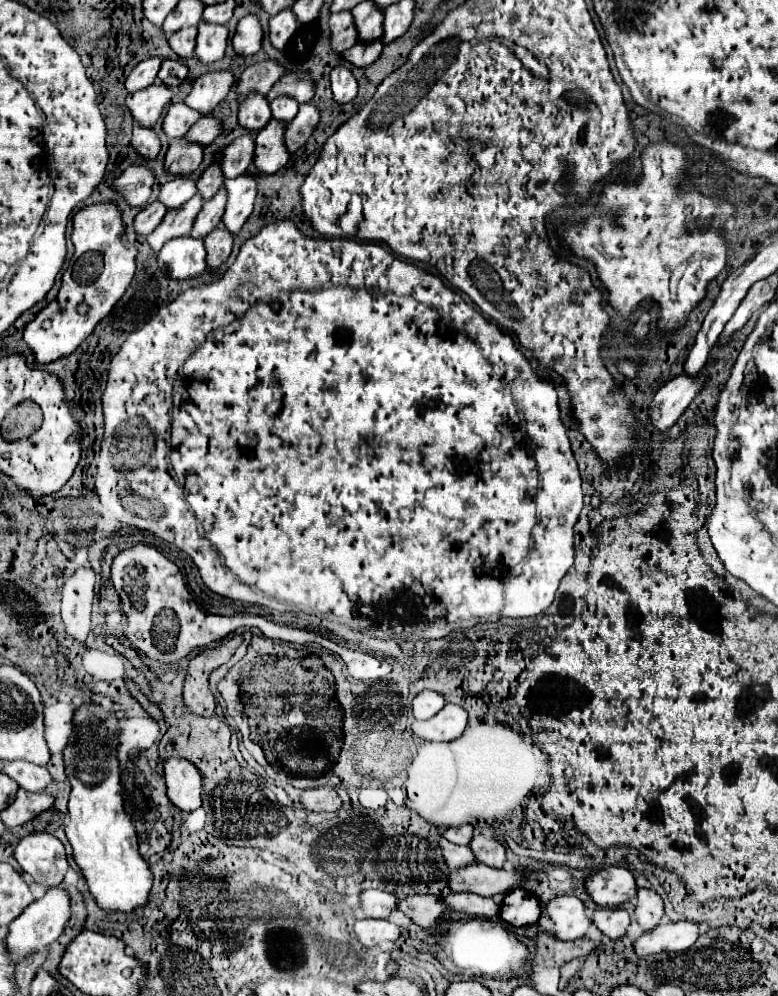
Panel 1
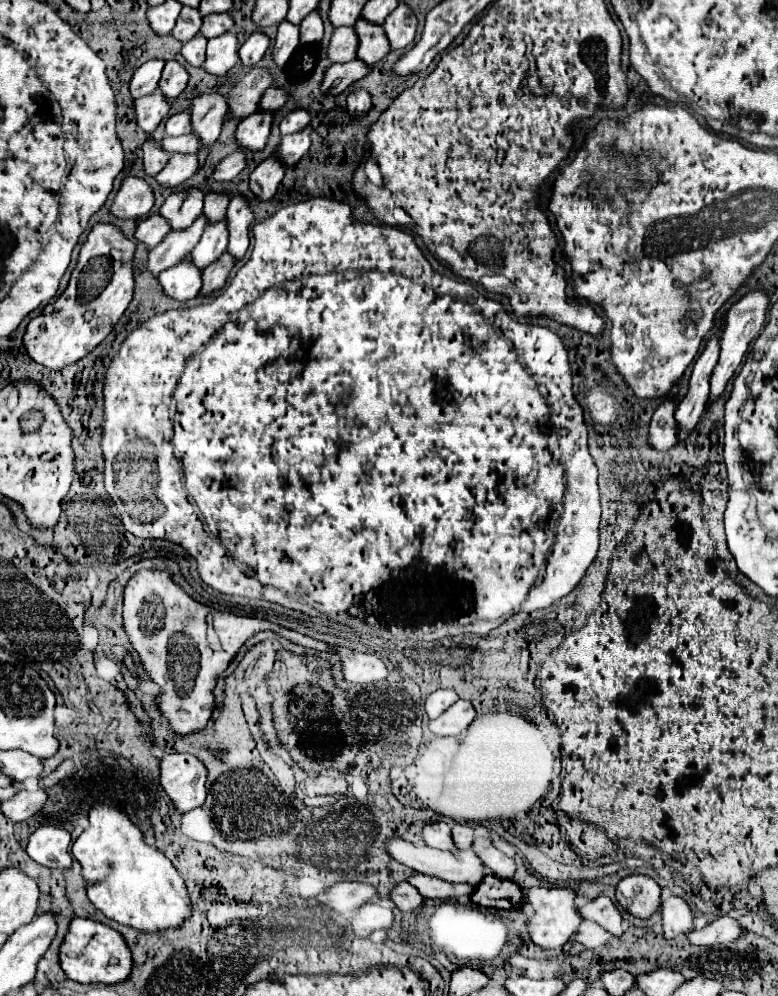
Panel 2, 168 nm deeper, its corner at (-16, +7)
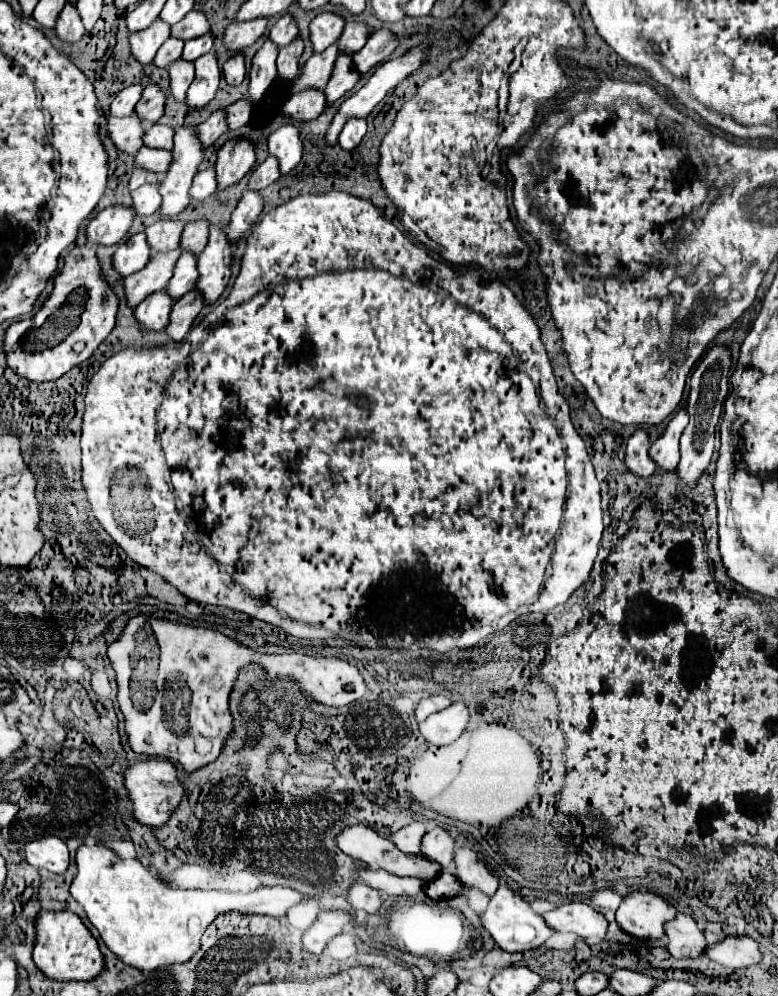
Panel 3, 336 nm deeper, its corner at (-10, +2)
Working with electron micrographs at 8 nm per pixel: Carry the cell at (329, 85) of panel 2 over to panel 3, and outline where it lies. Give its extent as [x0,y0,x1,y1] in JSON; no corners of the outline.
[282,89,326,121]

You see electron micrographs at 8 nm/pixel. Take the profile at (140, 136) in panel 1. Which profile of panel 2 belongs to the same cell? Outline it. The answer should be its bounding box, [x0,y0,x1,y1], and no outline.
[142,138,168,176]

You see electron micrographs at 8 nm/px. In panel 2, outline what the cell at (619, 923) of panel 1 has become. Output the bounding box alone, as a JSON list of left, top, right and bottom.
[578,896,626,936]

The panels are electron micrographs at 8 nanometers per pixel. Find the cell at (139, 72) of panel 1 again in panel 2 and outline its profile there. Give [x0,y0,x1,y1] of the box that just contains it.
[130,60,166,100]

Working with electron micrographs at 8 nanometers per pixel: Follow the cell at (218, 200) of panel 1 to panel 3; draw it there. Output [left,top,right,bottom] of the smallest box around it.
[166,251,198,299]

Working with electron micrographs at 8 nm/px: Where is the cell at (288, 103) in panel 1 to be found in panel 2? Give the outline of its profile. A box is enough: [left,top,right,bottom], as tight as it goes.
[280,110,310,136]

